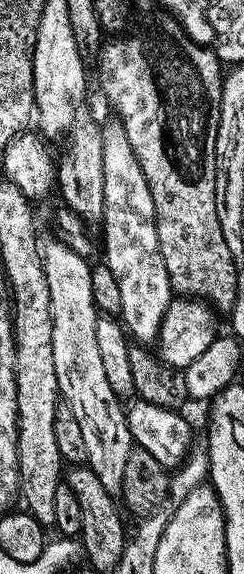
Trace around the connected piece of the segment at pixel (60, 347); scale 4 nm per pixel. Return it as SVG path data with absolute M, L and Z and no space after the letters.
M54 236L46 242L44 239L40 248L47 292L51 292L51 356L55 360L60 397L79 419L87 448L87 465L99 476L103 488L117 496L123 484L127 456L131 456L135 443L126 407L121 407L122 399L107 384L107 372L103 372L103 359L99 357L99 344L95 340L99 311L91 292L91 266L60 237Z

